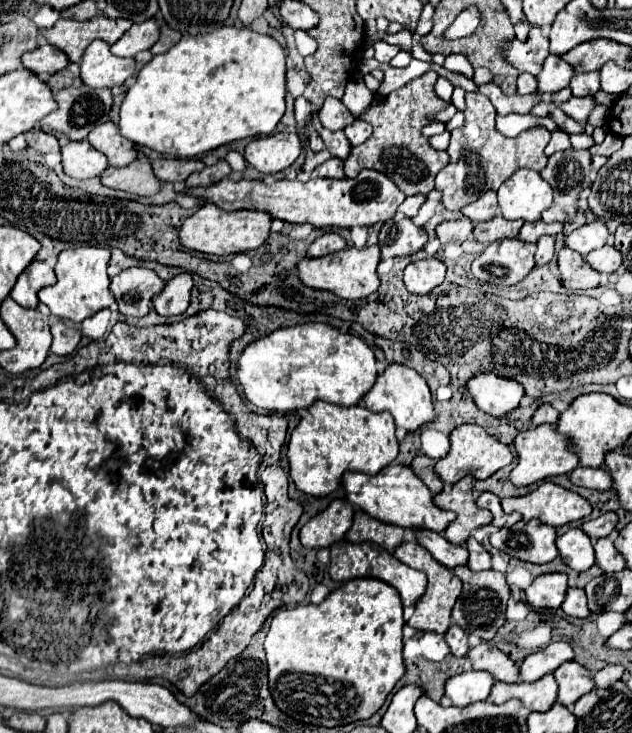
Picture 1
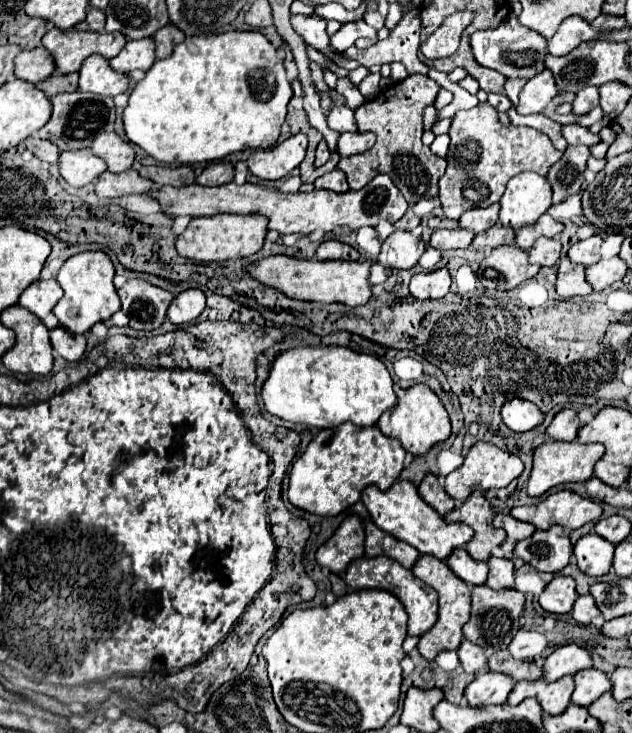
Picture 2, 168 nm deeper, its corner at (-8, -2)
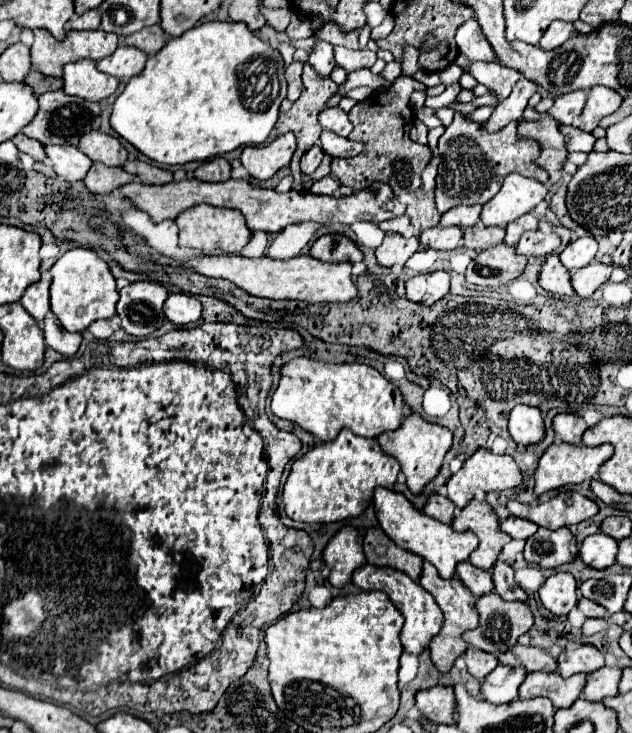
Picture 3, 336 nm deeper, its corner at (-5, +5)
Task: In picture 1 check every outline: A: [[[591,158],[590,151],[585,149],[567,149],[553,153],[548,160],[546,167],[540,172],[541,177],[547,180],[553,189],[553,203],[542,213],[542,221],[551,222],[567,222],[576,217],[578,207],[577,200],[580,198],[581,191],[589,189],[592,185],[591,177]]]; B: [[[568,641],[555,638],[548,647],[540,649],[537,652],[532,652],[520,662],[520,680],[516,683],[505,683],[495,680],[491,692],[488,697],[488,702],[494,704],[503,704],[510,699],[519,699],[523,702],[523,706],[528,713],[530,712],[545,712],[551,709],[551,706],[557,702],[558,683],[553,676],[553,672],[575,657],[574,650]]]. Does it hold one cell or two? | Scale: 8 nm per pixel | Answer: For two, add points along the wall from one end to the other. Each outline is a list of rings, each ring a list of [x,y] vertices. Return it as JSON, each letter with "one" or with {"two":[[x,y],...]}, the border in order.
{"A":"one","B":{"two":[[552,674],[545,674],[532,681],[519,680]]}}

